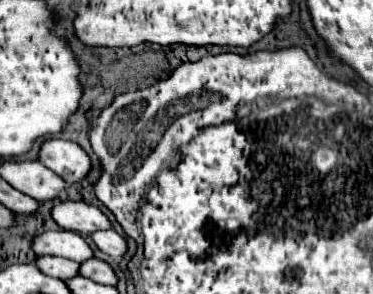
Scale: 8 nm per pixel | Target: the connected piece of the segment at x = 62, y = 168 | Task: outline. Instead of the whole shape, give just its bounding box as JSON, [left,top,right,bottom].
[40,138,90,184]

